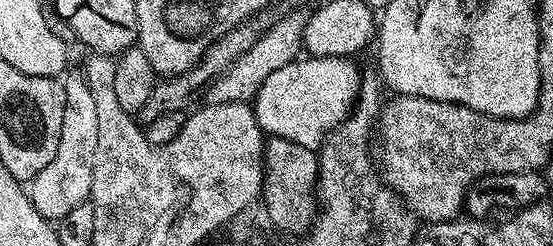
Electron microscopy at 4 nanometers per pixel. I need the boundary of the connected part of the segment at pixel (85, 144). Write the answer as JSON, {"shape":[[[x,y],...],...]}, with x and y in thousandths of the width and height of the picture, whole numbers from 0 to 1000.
{"shape":[[[148,309],[119,317],[118,484],[110,484],[110,581],[103,581],[103,630],[52,744],[52,797],[60,841],[81,894],[103,907],[132,841],[159,829],[168,760],[168,663],[175,630],[175,431],[168,370],[161,362]]]}

